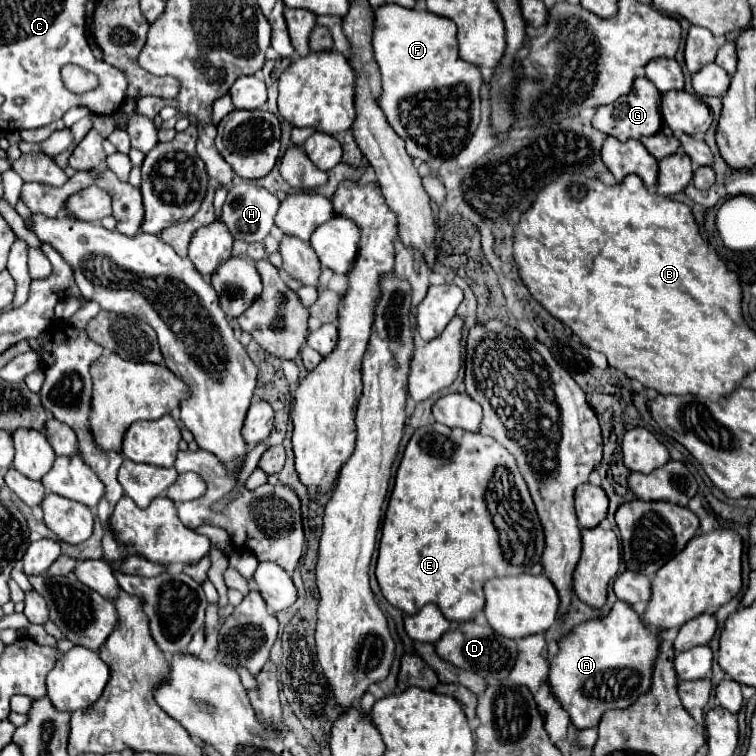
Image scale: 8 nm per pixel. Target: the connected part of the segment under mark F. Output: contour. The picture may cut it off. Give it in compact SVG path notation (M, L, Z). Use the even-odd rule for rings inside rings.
M383 4L375 8L373 16L373 56L381 72L379 108L385 112L391 128L403 138L407 152L413 158L429 162L433 158L451 158L459 154L479 126L479 88L481 74L477 66L469 66L457 54L457 26L453 22L429 14L421 8L401 8L397 4Z

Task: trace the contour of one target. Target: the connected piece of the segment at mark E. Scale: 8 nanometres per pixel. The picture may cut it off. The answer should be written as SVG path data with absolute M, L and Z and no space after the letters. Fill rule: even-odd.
M437 422L417 428L405 448L383 520L375 576L385 600L405 614L417 614L425 604L435 604L449 622L465 622L483 610L483 582L529 572L541 560L545 540L527 484L509 450L489 436L461 430L455 458L449 458L445 430L449 426Z

